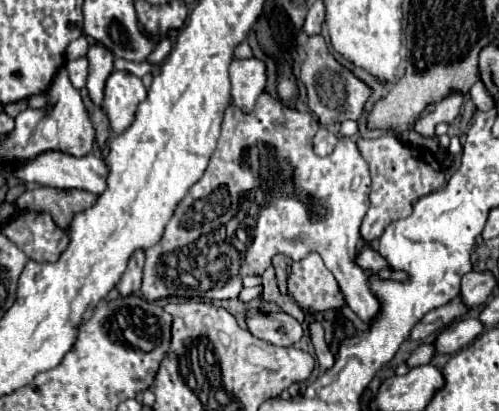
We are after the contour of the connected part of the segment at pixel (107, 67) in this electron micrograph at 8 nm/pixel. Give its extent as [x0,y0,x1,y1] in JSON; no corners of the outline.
[87,46,113,106]

